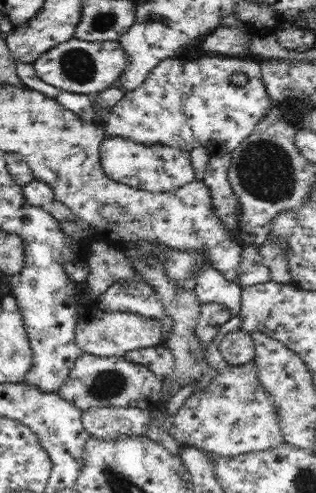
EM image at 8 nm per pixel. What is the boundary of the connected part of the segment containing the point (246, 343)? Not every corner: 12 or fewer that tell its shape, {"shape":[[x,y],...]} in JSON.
{"shape":[[240,328],[225,334],[218,350],[229,365],[255,358],[251,334]]}

